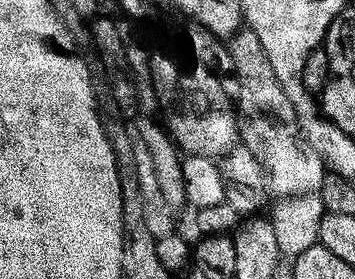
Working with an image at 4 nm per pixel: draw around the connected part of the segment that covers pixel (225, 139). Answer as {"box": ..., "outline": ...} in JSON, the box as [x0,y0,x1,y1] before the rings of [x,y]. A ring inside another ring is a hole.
{"box":[174,65,240,160],"outline":[[[207,65],[191,66],[192,73],[185,72],[180,79],[180,130],[174,140],[187,156],[202,155],[217,160],[234,149],[240,139],[240,119],[234,99],[226,94],[219,74],[212,73]]]}

